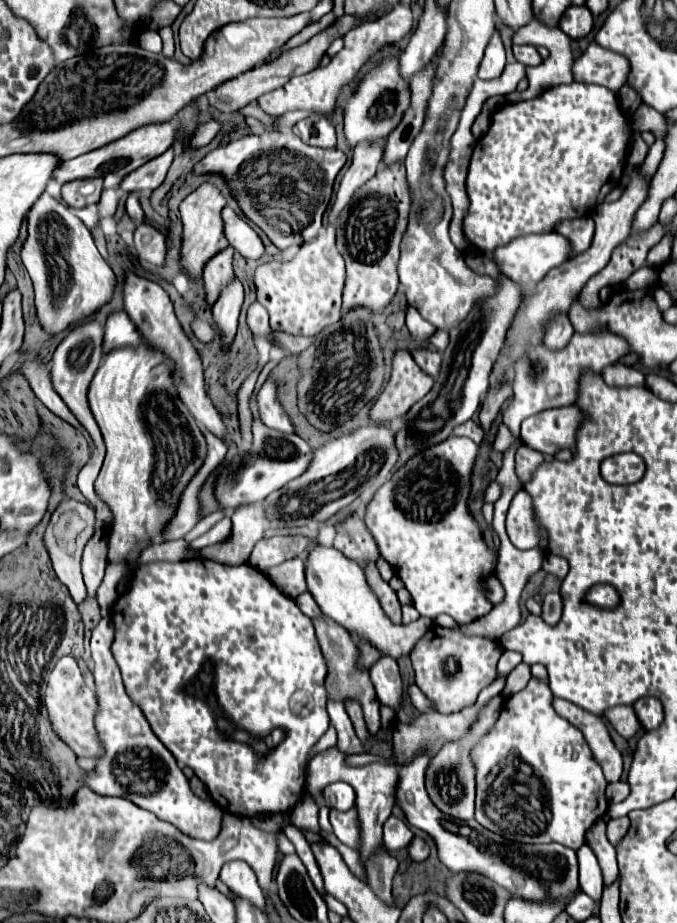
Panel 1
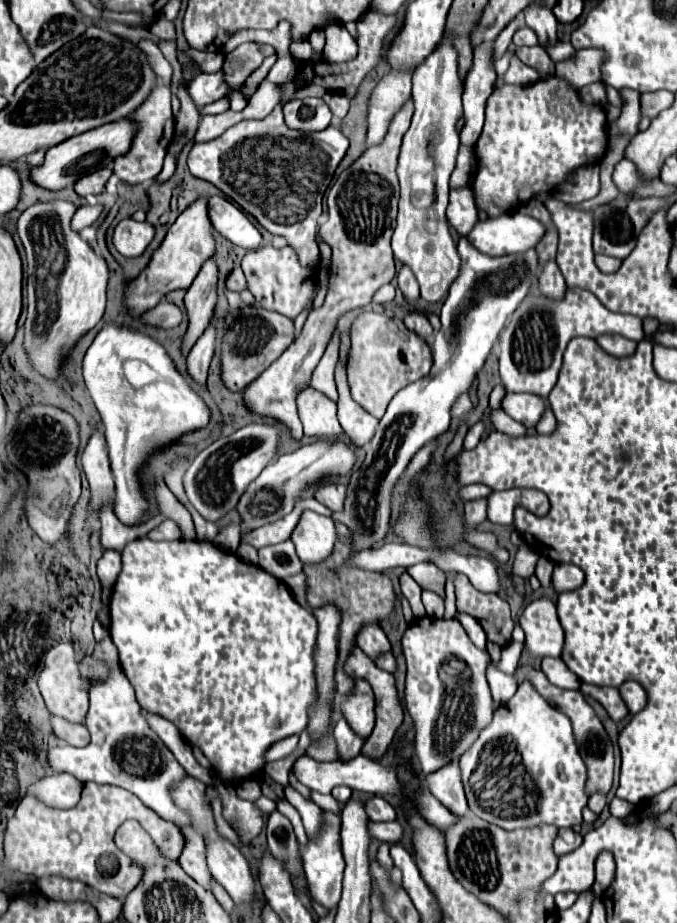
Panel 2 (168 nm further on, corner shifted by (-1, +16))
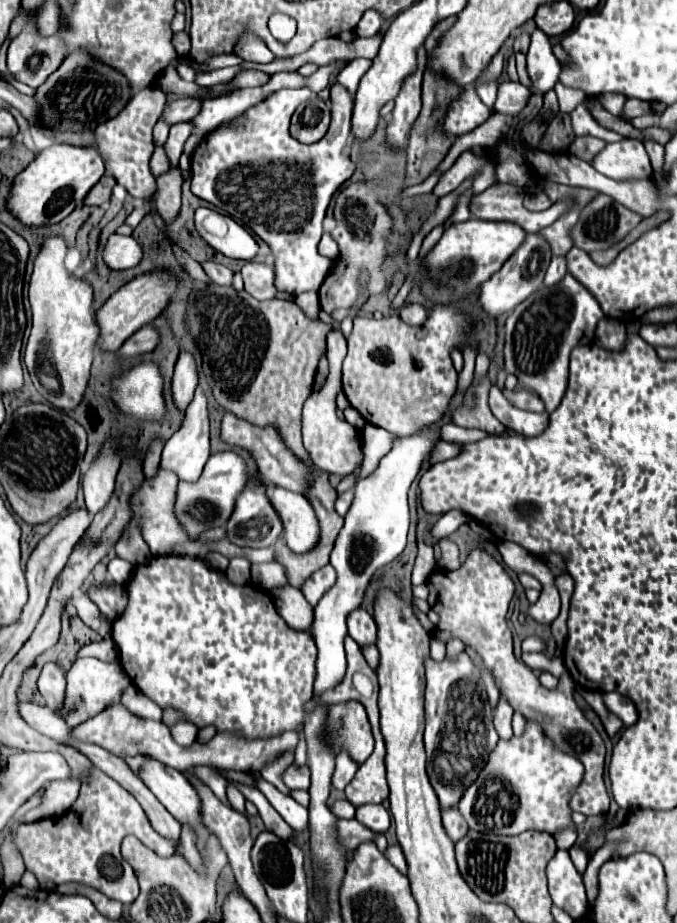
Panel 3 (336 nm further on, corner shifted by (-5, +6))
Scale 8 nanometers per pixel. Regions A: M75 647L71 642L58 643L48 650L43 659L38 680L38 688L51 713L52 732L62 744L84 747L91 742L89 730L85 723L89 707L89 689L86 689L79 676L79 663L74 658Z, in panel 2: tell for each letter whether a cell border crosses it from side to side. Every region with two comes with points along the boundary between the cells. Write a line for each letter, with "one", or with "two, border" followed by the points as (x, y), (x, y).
A: two, border (52, 715), (60, 715), (69, 721), (84, 723)

